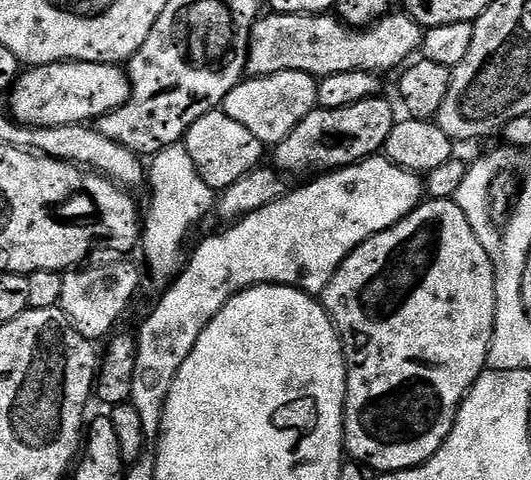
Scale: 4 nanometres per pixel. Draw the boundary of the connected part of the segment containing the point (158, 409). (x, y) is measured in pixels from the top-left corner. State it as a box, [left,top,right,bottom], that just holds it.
[129,155,424,438]

